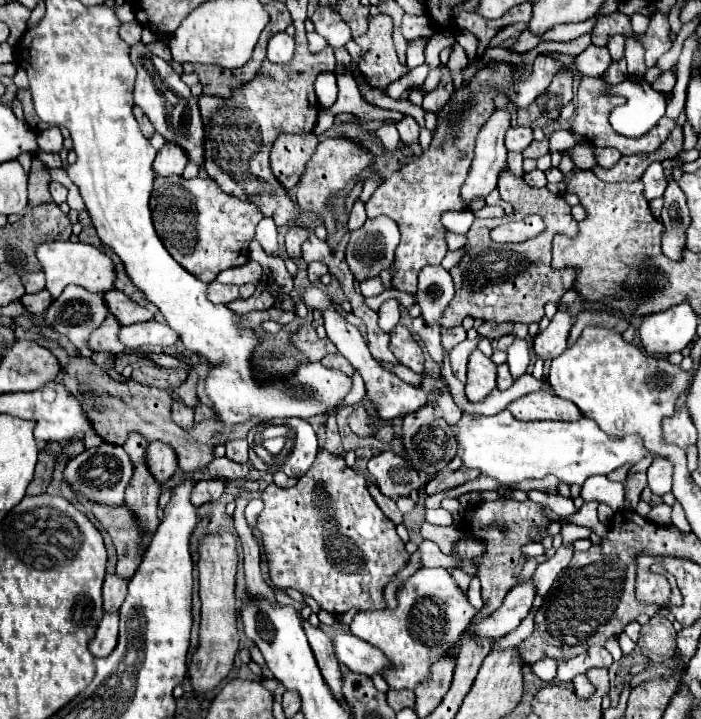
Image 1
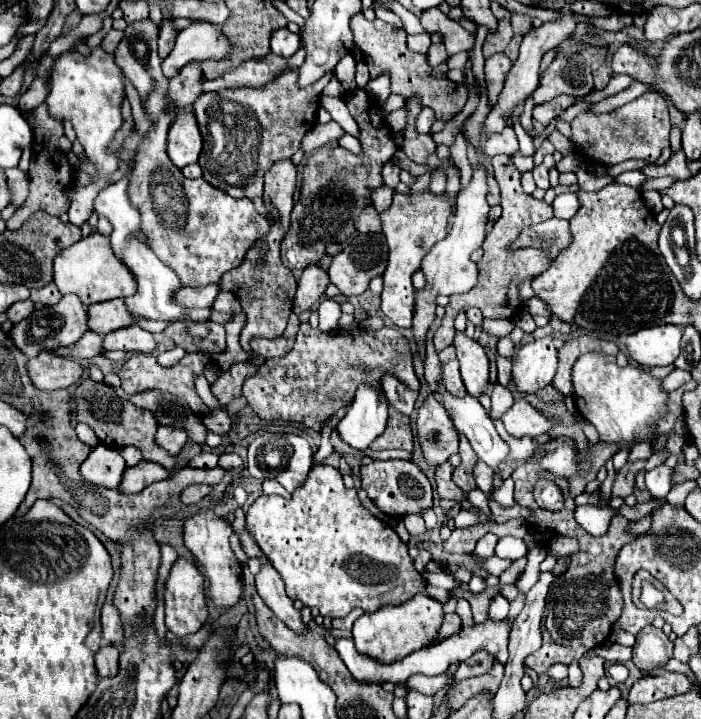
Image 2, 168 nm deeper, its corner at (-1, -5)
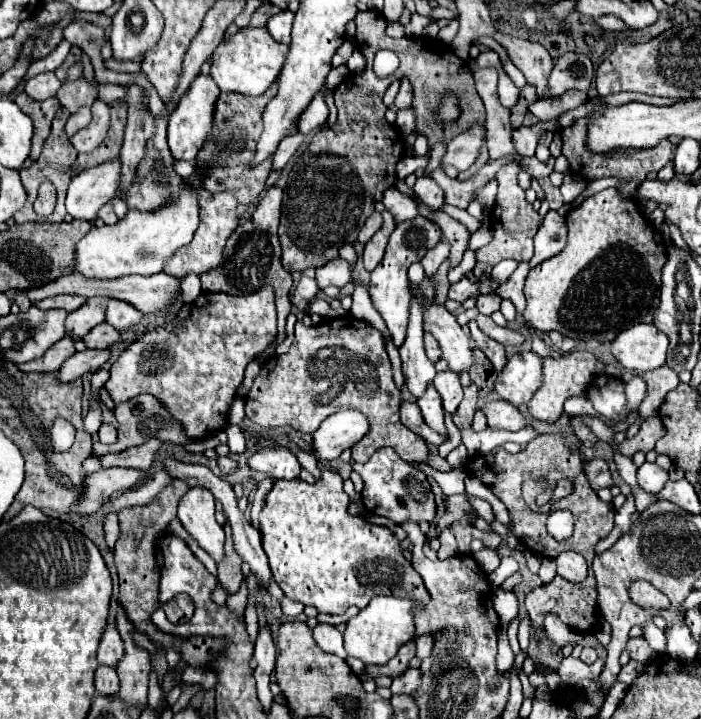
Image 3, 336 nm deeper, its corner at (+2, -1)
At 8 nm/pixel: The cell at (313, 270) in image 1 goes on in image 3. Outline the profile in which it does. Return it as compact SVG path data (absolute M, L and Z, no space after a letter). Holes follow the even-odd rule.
M302 275L298 287L296 287L294 295L292 295L292 303L294 303L298 309L302 309L304 313L310 313L310 303L314 301L316 295L318 295L318 285L316 285L316 281L314 281L312 277Z

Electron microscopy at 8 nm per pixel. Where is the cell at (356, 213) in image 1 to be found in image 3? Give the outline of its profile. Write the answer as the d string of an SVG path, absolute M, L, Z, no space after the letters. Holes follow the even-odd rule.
M374 211L374 213L368 217L368 221L364 223L364 227L362 227L360 235L358 235L358 241L360 241L362 245L366 245L366 243L370 241L370 237L372 237L380 227L382 227L382 215Z

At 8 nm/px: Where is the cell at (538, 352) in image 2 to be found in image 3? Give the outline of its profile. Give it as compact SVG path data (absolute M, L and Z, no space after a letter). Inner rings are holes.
M532 351L516 353L502 369L494 391L514 407L526 405L542 381L542 359Z

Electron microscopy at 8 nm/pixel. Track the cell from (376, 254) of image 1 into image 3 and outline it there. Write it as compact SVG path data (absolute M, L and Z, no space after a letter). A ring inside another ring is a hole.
M334 259L328 265L316 269L316 283L318 283L320 291L324 291L328 285L344 287L350 281L352 281L350 265L344 259Z

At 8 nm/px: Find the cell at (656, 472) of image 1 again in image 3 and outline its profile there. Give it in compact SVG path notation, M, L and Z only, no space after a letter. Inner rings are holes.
M644 463L638 467L638 485L648 493L658 493L668 481L668 473L656 463Z

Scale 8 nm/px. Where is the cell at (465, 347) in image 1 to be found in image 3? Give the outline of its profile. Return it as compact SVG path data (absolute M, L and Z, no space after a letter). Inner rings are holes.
M444 371L434 377L434 387L442 397L442 407L448 413L454 413L462 401L462 385L454 371Z

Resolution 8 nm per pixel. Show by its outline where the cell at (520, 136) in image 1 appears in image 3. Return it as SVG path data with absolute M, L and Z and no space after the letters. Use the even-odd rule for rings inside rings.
M474 125L470 133L462 133L462 137L454 137L454 141L450 141L440 161L440 167L450 165L450 167L456 167L458 171L468 169L476 161L484 141L486 141L486 129L482 125Z

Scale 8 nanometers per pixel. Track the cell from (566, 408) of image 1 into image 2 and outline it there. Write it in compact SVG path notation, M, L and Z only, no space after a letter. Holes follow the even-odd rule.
M519 399L513 403L513 407L501 417L503 425L509 435L513 437L539 437L543 433L549 433L559 421L543 415L537 407L533 407L529 401Z

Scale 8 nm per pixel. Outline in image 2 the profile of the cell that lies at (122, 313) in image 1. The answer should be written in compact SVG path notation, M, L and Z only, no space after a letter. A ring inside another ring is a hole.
M123 299L103 301L103 303L89 307L89 329L97 331L99 335L113 333L133 323L135 323L133 315L129 315L129 311L125 309Z

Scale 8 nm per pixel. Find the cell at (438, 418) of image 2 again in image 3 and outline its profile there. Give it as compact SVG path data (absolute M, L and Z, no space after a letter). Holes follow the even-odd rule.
M430 383L424 397L418 401L418 407L422 411L422 417L426 421L428 427L432 427L434 431L440 431L440 433L446 433L446 427L444 427L444 409L442 409L442 401L440 401L440 395L438 391L434 389L434 385Z

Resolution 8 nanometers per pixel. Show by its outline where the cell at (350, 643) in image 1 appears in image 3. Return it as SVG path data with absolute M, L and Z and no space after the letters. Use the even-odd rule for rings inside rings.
M318 623L314 629L314 641L316 645L326 651L326 653L334 653L342 659L346 659L346 649L342 645L342 633L334 627L334 625L328 625L328 623Z

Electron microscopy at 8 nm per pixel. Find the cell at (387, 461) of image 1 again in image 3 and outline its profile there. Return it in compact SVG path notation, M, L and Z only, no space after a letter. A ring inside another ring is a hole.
M382 447L366 463L352 463L352 469L364 479L362 503L368 513L388 517L394 523L402 523L408 519L416 523L432 523L436 515L436 503L426 475L412 463L402 461L394 449Z

